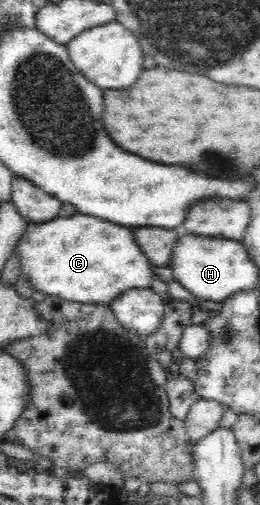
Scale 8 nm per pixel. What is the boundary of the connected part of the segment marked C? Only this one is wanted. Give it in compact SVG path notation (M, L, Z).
M79 212L71 217L57 217L42 224L29 223L25 229L25 233L21 235L16 247L17 252L19 252L19 258L21 258L21 276L28 277L28 282L36 290L36 293L41 291L49 297L63 297L64 299L78 303L102 304L109 306L114 300L117 300L117 297L120 297L123 293L126 293L131 289L150 289L151 285L153 285L153 279L156 277L155 266L153 267L150 257L143 252L142 246L135 241L134 228L117 225L110 221L100 220L98 217L88 216Z

